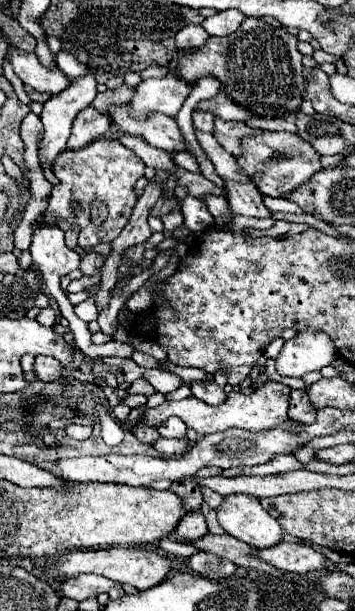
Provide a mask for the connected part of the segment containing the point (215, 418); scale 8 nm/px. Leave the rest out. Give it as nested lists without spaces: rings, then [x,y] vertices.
[[[265,382],[261,388],[257,388],[255,392],[251,394],[243,394],[243,392],[229,392],[229,398],[225,404],[221,406],[209,406],[205,402],[201,402],[199,398],[185,398],[185,400],[179,400],[179,402],[163,402],[161,406],[157,408],[151,408],[145,412],[145,418],[141,420],[143,424],[149,424],[149,426],[159,426],[163,424],[169,416],[179,416],[187,428],[193,428],[199,436],[205,436],[205,434],[215,434],[215,432],[221,432],[221,430],[229,430],[229,428],[245,428],[245,430],[267,430],[267,428],[273,428],[277,424],[283,424],[289,416],[287,416],[287,408],[289,408],[289,392],[291,388],[285,386],[285,384],[279,384],[279,382]]]

